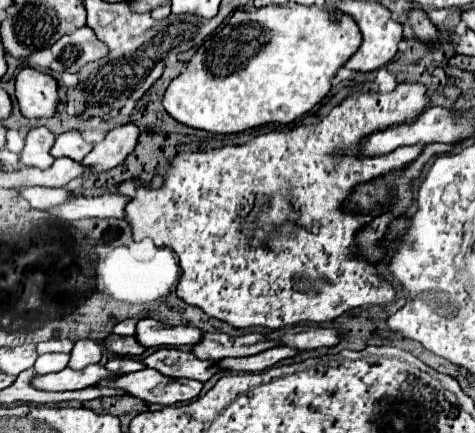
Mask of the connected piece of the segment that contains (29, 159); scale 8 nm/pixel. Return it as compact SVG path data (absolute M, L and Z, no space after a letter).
M46 127L30 129L26 137L26 147L20 153L20 161L28 167L48 169L54 163L54 157L50 155L54 141L56 141L56 135L50 129Z

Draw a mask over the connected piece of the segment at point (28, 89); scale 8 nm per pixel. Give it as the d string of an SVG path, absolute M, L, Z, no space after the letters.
M24 67L16 75L16 97L24 117L54 117L60 105L58 81L38 69Z

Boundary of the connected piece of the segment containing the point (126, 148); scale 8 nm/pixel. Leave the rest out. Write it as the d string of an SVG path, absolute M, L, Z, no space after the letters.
M134 123L120 125L112 129L102 143L98 143L86 159L82 159L84 165L92 167L92 173L108 171L116 165L120 165L130 153L134 153L138 145L140 129Z

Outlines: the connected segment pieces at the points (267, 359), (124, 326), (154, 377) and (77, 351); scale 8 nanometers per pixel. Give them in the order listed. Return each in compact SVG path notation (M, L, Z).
M272 347L268 351L262 351L258 355L250 355L250 357L236 357L236 359L220 359L216 363L216 367L230 371L230 373L238 373L238 371L246 371L246 373L256 373L256 371L264 371L268 367L274 367L276 363L280 363L286 357L294 357L298 351L292 347Z
M124 319L116 323L112 329L114 335L134 335L134 331L136 331L136 319Z
M142 369L136 373L118 375L116 379L102 379L96 387L112 387L122 389L142 401L160 403L160 405L174 405L182 401L196 399L202 391L202 383L194 379L170 379L160 375L152 369Z
M80 339L74 343L74 349L70 353L70 369L84 369L88 365L94 365L102 359L102 347L92 339Z

